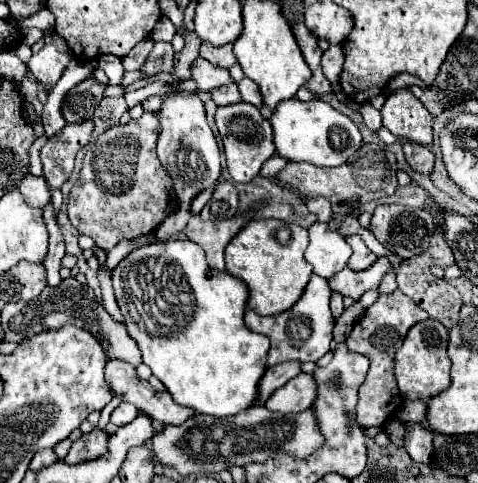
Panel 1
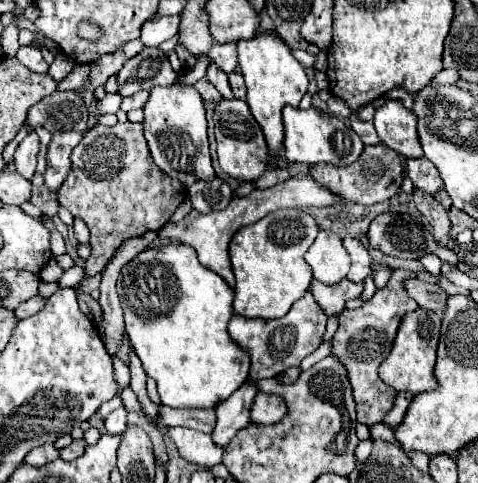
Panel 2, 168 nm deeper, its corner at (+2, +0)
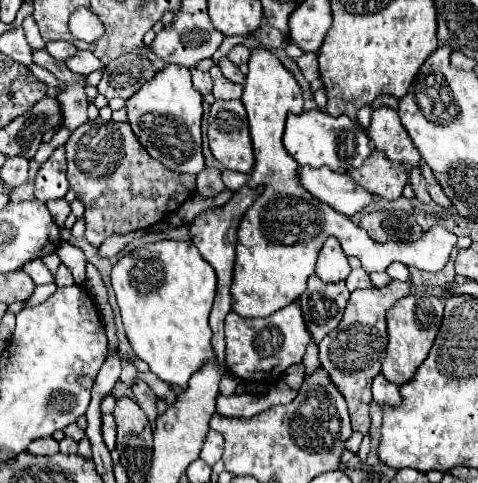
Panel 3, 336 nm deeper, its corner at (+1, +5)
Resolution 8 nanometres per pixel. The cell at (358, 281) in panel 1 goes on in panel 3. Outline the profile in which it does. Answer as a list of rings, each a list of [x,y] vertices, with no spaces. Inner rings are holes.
[[[313,274],[309,276],[307,290],[301,294],[299,300],[311,336],[321,342],[333,328],[339,326],[345,304],[349,300],[349,290],[343,280],[325,284]]]

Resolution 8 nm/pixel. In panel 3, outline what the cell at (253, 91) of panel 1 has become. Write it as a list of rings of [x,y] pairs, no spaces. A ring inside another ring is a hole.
[[[221,58],[221,60],[219,60],[219,68],[221,68],[221,72],[223,72],[223,76],[225,76],[227,80],[231,80],[231,82],[235,82],[235,84],[243,84],[243,82],[245,82],[245,74],[243,74],[233,62],[229,62],[227,58]]]

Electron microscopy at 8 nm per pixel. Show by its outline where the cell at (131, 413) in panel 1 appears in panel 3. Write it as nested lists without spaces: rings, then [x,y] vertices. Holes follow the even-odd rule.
[[[105,414],[103,416],[103,440],[107,444],[109,450],[115,448],[115,438],[117,438],[117,424],[113,414]]]

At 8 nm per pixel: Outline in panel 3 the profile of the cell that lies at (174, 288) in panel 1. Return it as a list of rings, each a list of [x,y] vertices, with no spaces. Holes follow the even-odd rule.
[[[161,240],[125,254],[113,266],[111,282],[117,294],[129,344],[137,354],[137,358],[149,364],[155,376],[159,376],[167,384],[181,386],[185,390],[189,378],[197,370],[201,370],[205,362],[217,362],[217,356],[213,354],[213,346],[211,346],[213,332],[209,326],[209,312],[217,290],[217,278],[215,278],[215,270],[201,258],[199,250],[191,242]]]

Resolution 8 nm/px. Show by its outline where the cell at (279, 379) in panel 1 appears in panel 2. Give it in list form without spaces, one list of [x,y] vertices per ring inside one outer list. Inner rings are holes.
[[[246,383],[226,401],[222,401],[220,407],[216,407],[218,423],[212,433],[212,439],[218,447],[226,447],[230,439],[250,423],[250,405],[256,393],[258,389],[254,387],[254,383]]]

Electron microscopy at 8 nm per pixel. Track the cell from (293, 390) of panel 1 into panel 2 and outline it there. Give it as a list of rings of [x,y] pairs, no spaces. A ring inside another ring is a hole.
[[[258,393],[250,407],[250,421],[260,425],[278,423],[280,419],[284,419],[284,415],[286,415],[286,403],[278,395]]]

